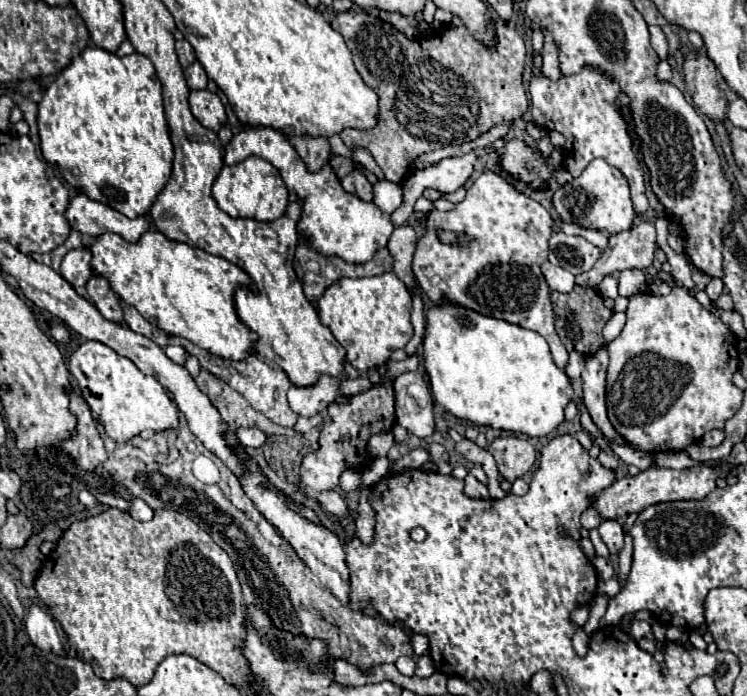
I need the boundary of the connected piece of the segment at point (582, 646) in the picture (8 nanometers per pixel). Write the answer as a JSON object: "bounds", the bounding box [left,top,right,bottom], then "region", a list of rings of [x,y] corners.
{"bounds":[573,628,589,656],"region":[[[577,628],[575,636],[573,636],[573,648],[575,648],[575,652],[579,652],[579,656],[583,656],[587,652],[587,644],[589,644],[589,636],[585,634],[583,628]]]}

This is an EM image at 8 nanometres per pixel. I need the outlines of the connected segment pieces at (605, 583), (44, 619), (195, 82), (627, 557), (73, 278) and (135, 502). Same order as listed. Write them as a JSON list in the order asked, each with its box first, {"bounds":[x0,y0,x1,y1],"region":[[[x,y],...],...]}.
[{"bounds":[597,578,621,596],"region":[[[617,578],[601,580],[601,582],[599,582],[599,586],[597,586],[599,594],[607,594],[607,596],[615,596],[615,592],[619,592],[619,588],[621,588],[621,584],[619,584],[619,580],[617,580]]]},{"bounds":[25,604,63,652],"region":[[[33,604],[29,608],[27,618],[25,618],[25,626],[27,626],[27,634],[29,634],[31,642],[37,648],[43,648],[49,652],[63,652],[63,646],[61,646],[57,628],[55,628],[55,620],[41,606]]]},{"bounds":[183,62,207,90],"region":[[[193,62],[189,68],[183,70],[185,72],[185,78],[187,78],[187,84],[191,90],[201,90],[207,86],[207,74],[203,70],[203,66],[199,62]]]},{"bounds":[619,534,633,580],"region":[[[625,534],[625,546],[619,552],[619,578],[625,580],[627,572],[631,570],[631,560],[633,560],[633,538],[631,534]]]},{"bounds":[61,246,93,286],"region":[[[81,246],[75,250],[69,250],[67,256],[61,262],[61,276],[71,284],[71,286],[83,286],[87,280],[93,276],[91,268],[91,248]]]},{"bounds":[130,498,154,521],"region":[[[138,498],[130,500],[130,515],[139,521],[149,521],[154,516],[154,511],[147,504]]]}]

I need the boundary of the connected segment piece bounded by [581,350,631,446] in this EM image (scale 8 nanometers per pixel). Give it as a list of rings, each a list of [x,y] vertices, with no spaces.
[[[599,350],[595,356],[591,356],[585,362],[585,368],[581,372],[583,378],[583,404],[589,410],[593,422],[603,432],[603,436],[611,442],[617,442],[619,446],[631,446],[627,440],[613,428],[613,424],[607,418],[607,406],[605,406],[605,370],[607,370],[609,358],[605,350]]]

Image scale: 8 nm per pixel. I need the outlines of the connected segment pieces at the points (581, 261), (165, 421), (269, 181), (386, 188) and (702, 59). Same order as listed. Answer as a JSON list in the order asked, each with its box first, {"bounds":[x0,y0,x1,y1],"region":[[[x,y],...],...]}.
[{"bounds":[549,230,599,276],"region":[[[557,230],[549,238],[549,262],[569,270],[575,276],[591,270],[599,256],[599,248],[581,236],[567,236]]]},{"bounds":[69,342,179,444],"region":[[[83,342],[69,356],[69,372],[73,374],[77,388],[89,404],[93,416],[103,424],[107,436],[119,444],[131,440],[143,430],[163,432],[179,426],[179,410],[159,380],[143,374],[129,358],[119,356],[101,342]]]},{"bounds":[213,156,289,222],"region":[[[249,156],[243,164],[223,166],[221,174],[213,184],[213,198],[217,206],[227,212],[231,218],[251,218],[259,222],[273,222],[277,220],[287,204],[289,204],[289,190],[285,188],[279,172],[265,160],[257,156]]]},{"bounds":[373,182,403,214],"region":[[[377,182],[375,186],[373,186],[373,190],[375,190],[375,204],[383,210],[383,212],[387,212],[387,214],[391,214],[395,208],[399,208],[399,204],[401,204],[401,200],[403,200],[403,190],[401,190],[401,186],[399,184],[395,184],[395,182]]]},{"bounds":[685,50,727,120],"region":[[[699,50],[699,54],[687,54],[687,60],[685,60],[687,90],[693,102],[699,106],[699,110],[711,120],[725,118],[725,112],[727,112],[725,110],[727,100],[717,86],[717,78],[719,78],[717,68],[707,58],[705,50]]]}]

